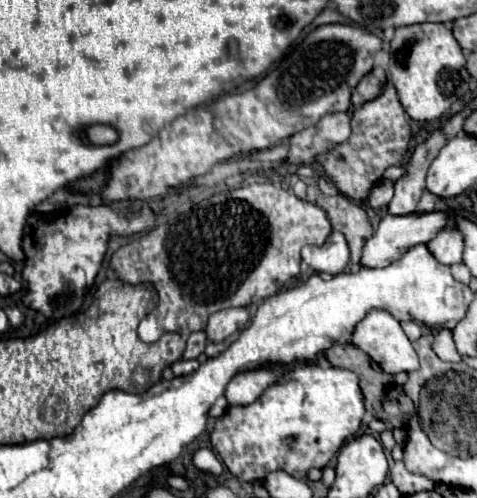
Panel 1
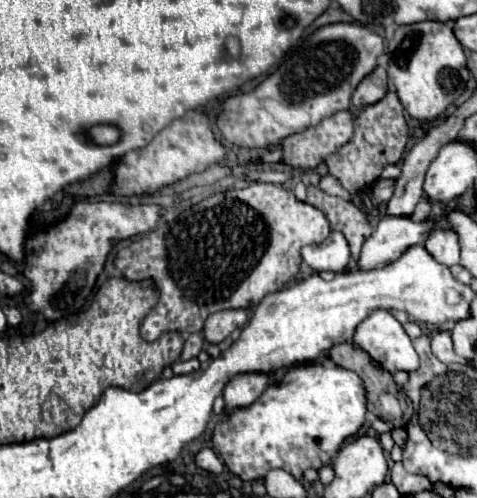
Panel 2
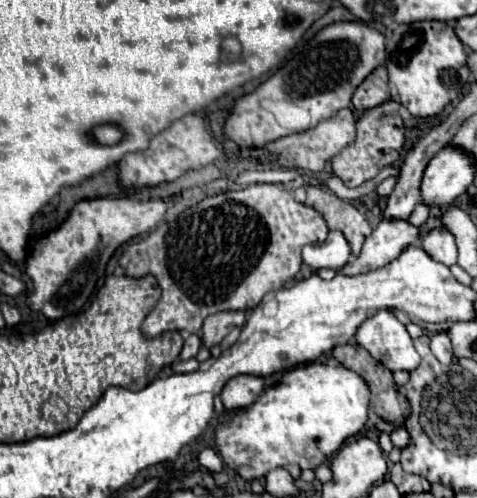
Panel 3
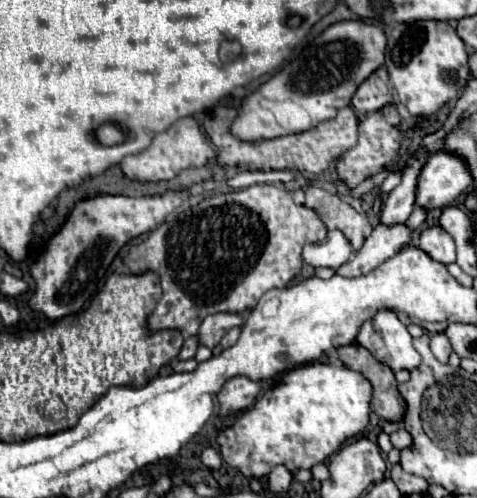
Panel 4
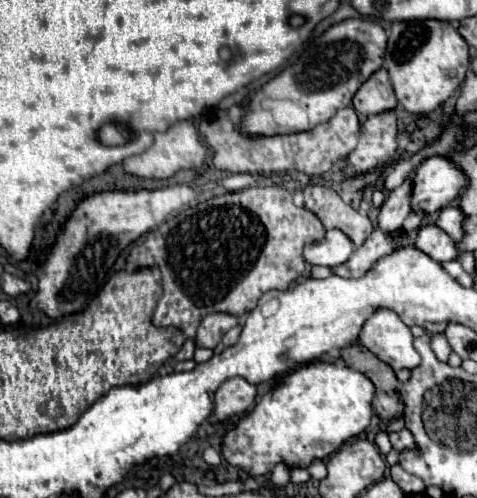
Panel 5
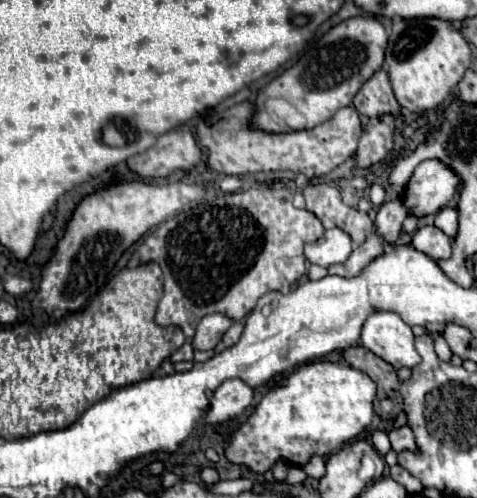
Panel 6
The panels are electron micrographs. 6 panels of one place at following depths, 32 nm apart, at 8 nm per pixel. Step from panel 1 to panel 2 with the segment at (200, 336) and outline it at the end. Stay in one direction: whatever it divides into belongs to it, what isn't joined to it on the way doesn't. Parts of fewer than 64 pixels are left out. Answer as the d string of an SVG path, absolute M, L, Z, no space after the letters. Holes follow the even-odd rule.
M190 334L186 344L184 344L184 350L182 350L182 360L190 360L190 358L196 358L204 348L204 336L202 334Z

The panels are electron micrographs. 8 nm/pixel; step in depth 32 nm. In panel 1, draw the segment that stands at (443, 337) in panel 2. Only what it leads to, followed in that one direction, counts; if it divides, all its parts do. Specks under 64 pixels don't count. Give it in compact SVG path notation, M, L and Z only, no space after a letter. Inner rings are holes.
M440 330L434 334L434 342L432 342L432 348L436 352L436 356L444 362L460 362L460 354L456 352L454 348L454 340L452 340L452 332L450 330Z

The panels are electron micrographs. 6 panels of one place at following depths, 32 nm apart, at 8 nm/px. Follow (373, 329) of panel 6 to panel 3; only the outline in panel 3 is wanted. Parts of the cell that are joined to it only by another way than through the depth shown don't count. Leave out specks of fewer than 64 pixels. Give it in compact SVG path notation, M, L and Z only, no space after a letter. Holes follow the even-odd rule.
M378 310L372 318L364 320L356 332L356 342L392 372L410 372L420 364L406 326L398 322L390 310Z

